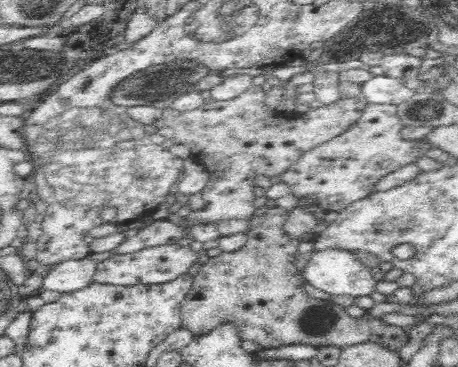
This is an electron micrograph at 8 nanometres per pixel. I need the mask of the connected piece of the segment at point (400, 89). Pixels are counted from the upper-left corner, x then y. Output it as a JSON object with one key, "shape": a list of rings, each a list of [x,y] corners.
{"shape":[[[376,75],[360,85],[361,95],[364,95],[368,104],[391,104],[398,106],[407,98],[412,98],[414,91],[406,88],[403,81],[388,75]]]}

